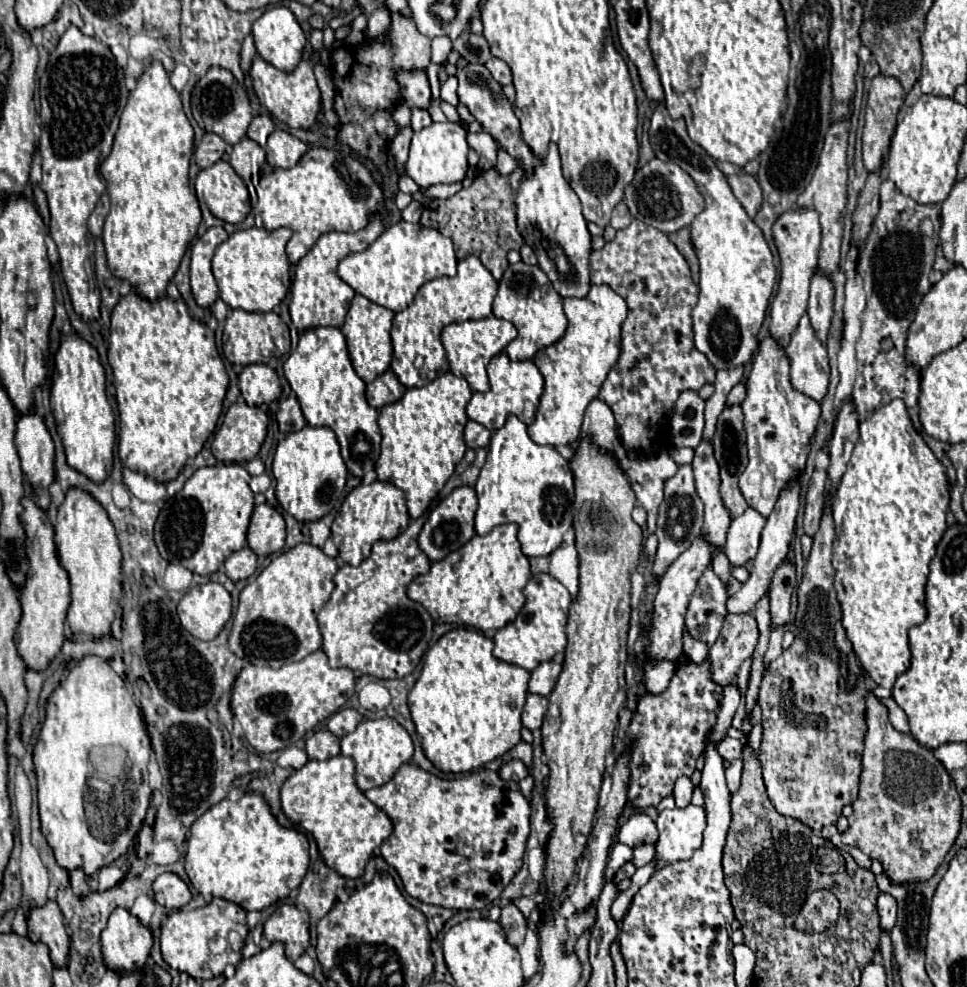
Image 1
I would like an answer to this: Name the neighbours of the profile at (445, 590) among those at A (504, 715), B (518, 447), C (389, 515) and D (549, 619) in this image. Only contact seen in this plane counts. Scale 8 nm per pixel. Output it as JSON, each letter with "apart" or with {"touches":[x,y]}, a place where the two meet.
{"A":{"touches":[469,627]},"B":{"touches":[516,535]},"C":"apart","D":{"touches":[522,605]}}

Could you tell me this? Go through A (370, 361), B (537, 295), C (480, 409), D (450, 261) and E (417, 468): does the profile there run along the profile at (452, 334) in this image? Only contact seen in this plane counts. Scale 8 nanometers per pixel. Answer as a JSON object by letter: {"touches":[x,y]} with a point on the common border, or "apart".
{"A":"apart","B":{"touches":[512,324]},"C":{"touches":[487,373]},"D":"apart","E":{"touches":[462,378]}}

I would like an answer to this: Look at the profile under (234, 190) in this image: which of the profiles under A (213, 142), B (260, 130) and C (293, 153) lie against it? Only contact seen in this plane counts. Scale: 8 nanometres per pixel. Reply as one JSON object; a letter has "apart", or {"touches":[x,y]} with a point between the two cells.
{"A":{"touches":[212,164]},"B":"apart","C":"apart"}

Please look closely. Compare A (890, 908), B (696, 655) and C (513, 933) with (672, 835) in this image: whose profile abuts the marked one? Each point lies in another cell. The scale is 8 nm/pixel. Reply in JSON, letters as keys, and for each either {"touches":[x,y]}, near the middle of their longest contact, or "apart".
{"A":"apart","B":"apart","C":"apart"}

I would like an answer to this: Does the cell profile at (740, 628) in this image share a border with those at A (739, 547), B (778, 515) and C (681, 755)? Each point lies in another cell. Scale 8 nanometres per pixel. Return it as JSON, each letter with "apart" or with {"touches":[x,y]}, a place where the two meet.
{"A":"apart","B":{"touches":[740,613]},"C":{"touches":[711,672]}}

